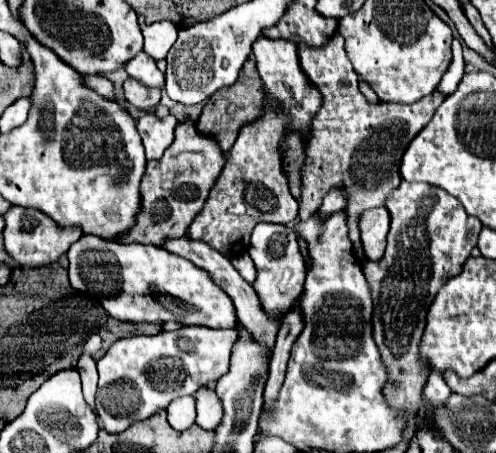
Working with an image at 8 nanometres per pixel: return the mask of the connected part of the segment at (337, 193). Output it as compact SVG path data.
M334 188L332 192L328 192L328 196L324 198L324 202L322 202L322 206L318 208L318 214L322 216L322 218L330 218L330 214L334 214L334 212L338 212L338 210L342 210L342 206L346 204L346 194L342 192L342 190L338 190L338 188Z

